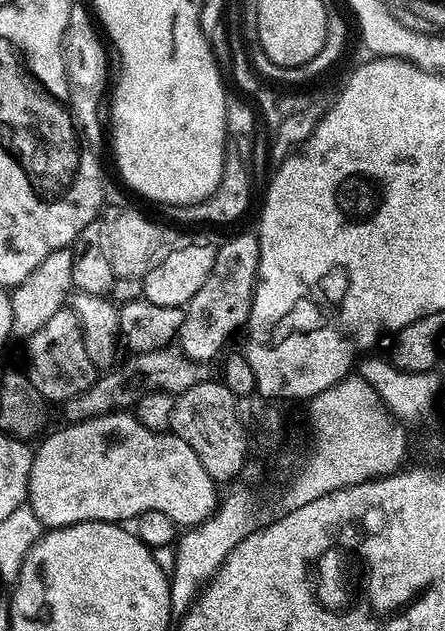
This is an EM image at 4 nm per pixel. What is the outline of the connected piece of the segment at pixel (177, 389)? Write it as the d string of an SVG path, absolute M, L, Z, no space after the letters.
M167 348L147 354L130 354L127 359L127 362L120 363L115 370L110 370L107 374L105 371L94 381L94 386L85 390L83 394L61 403L60 410L66 417L67 423L83 422L101 414L126 412L137 407L138 402L149 393L177 396L188 388L196 388L201 382L211 381L212 378L211 367L207 363L192 360L177 348Z

